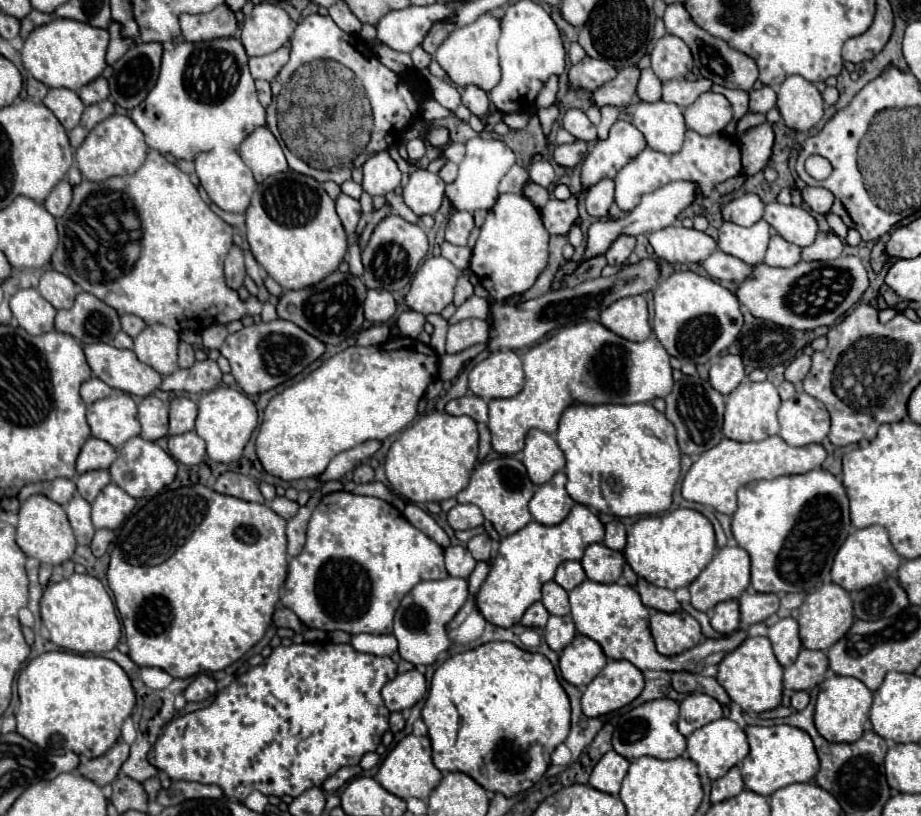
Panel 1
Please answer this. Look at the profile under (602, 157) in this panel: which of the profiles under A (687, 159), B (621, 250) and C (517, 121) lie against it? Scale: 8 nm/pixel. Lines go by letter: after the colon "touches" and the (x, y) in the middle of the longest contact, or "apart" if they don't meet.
A: touches (628, 162)
B: apart
C: apart

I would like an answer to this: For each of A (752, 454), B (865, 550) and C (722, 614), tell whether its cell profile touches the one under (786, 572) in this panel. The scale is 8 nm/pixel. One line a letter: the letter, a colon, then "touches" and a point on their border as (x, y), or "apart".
A: touches (769, 479)
B: touches (836, 554)
C: apart

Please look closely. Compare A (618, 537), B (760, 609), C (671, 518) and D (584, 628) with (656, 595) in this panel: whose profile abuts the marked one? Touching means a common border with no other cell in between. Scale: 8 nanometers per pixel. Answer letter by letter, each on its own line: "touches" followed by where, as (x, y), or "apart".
A: apart
B: apart
C: touches (656, 585)
D: touches (640, 598)

